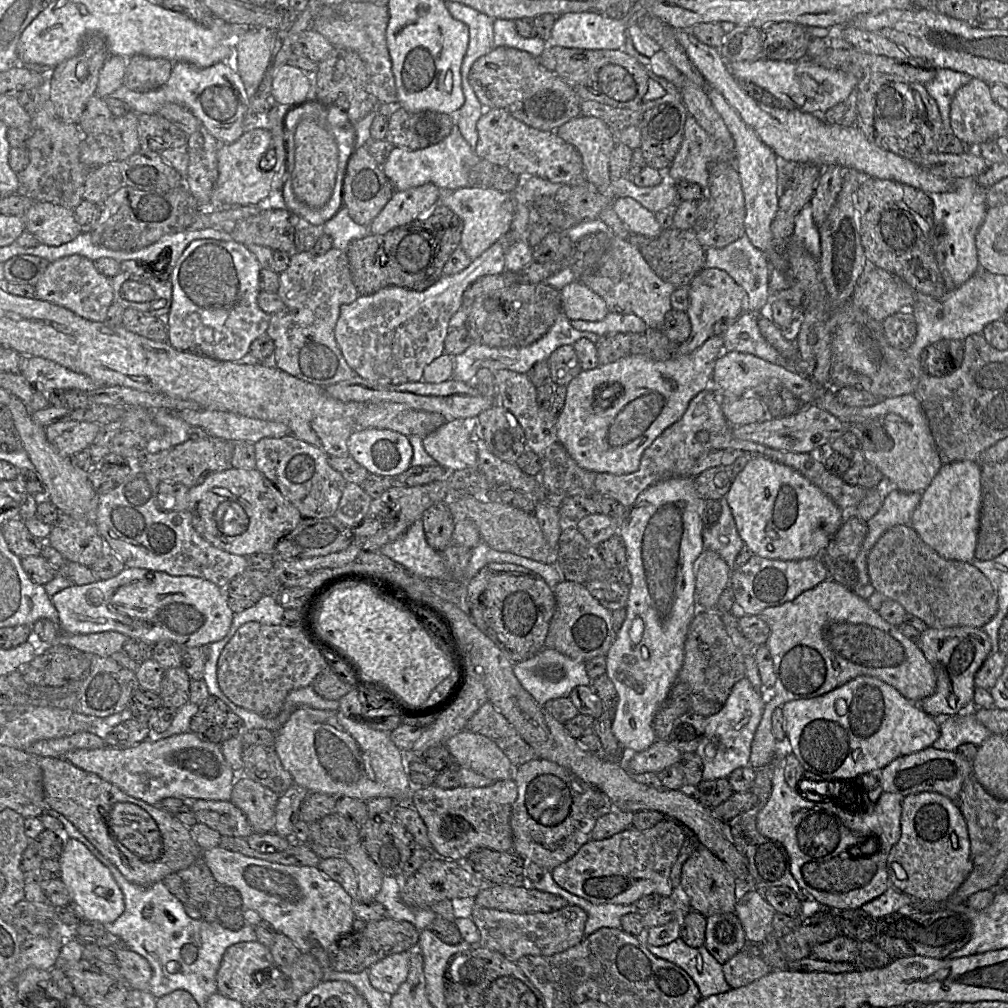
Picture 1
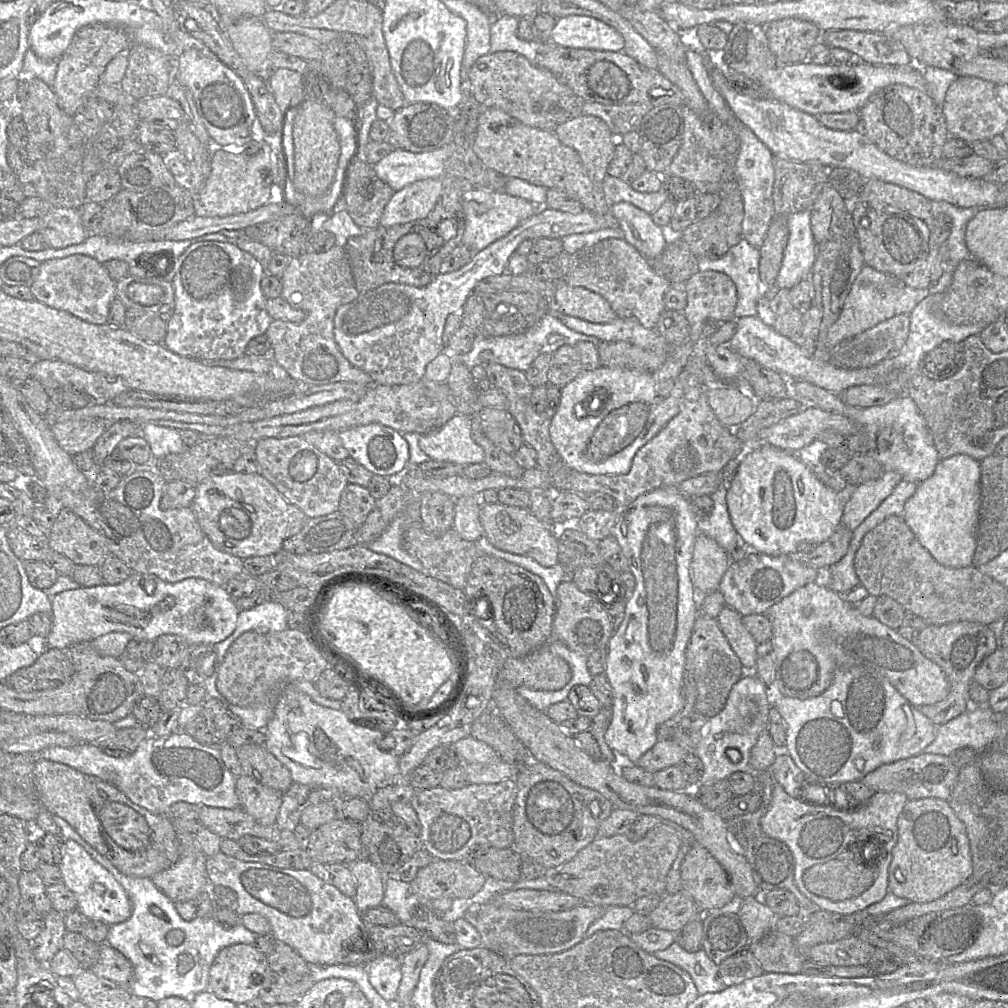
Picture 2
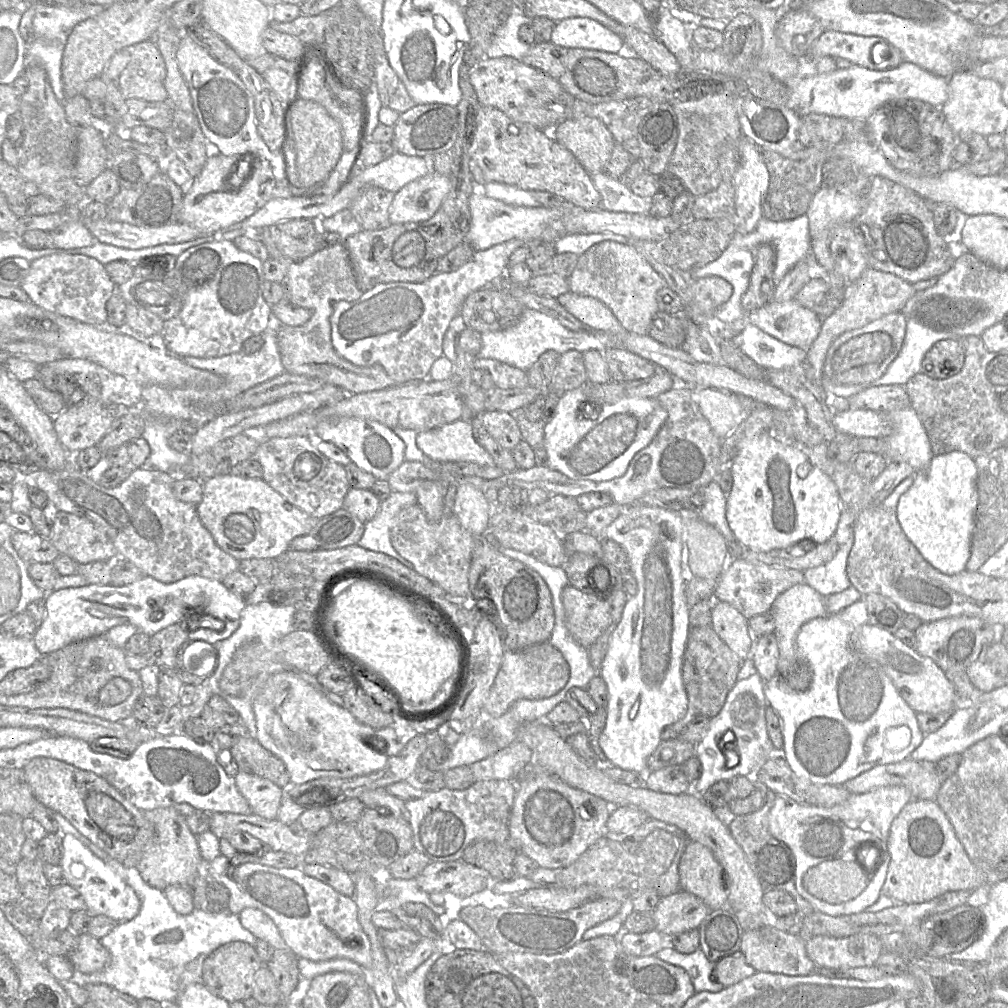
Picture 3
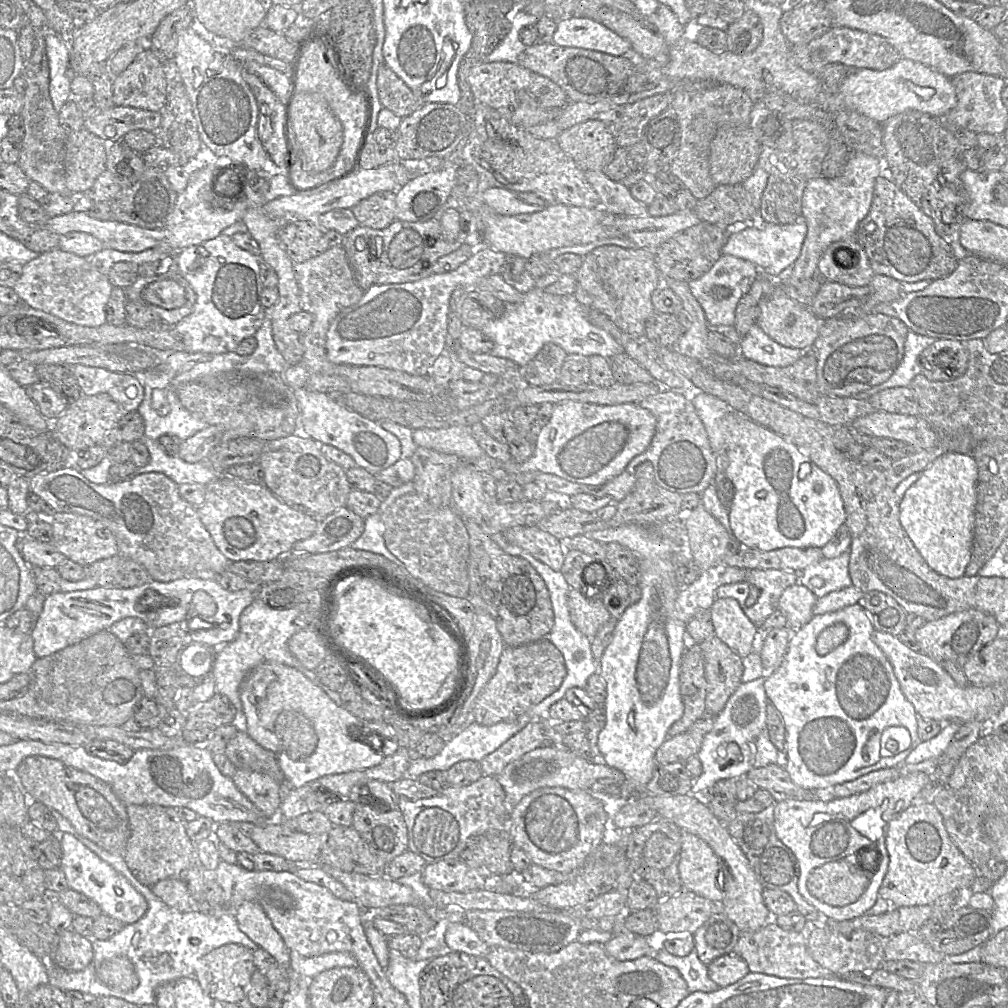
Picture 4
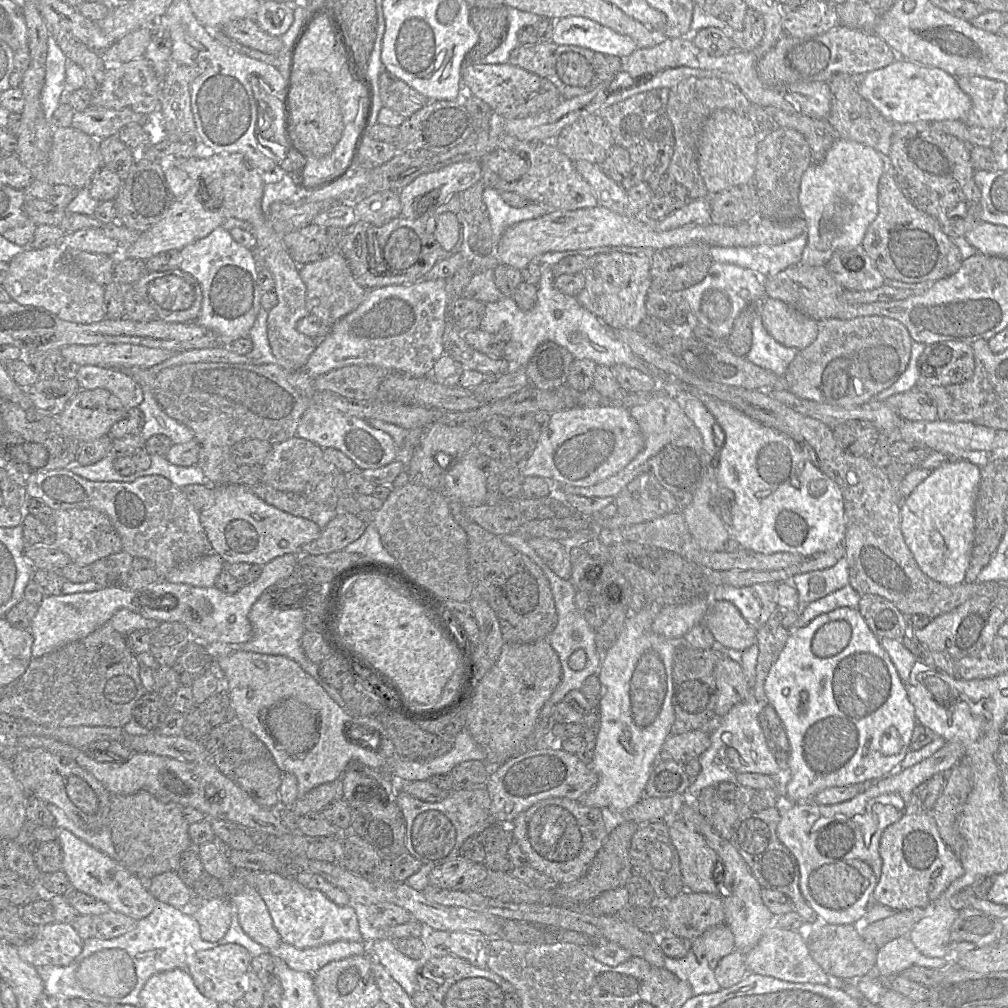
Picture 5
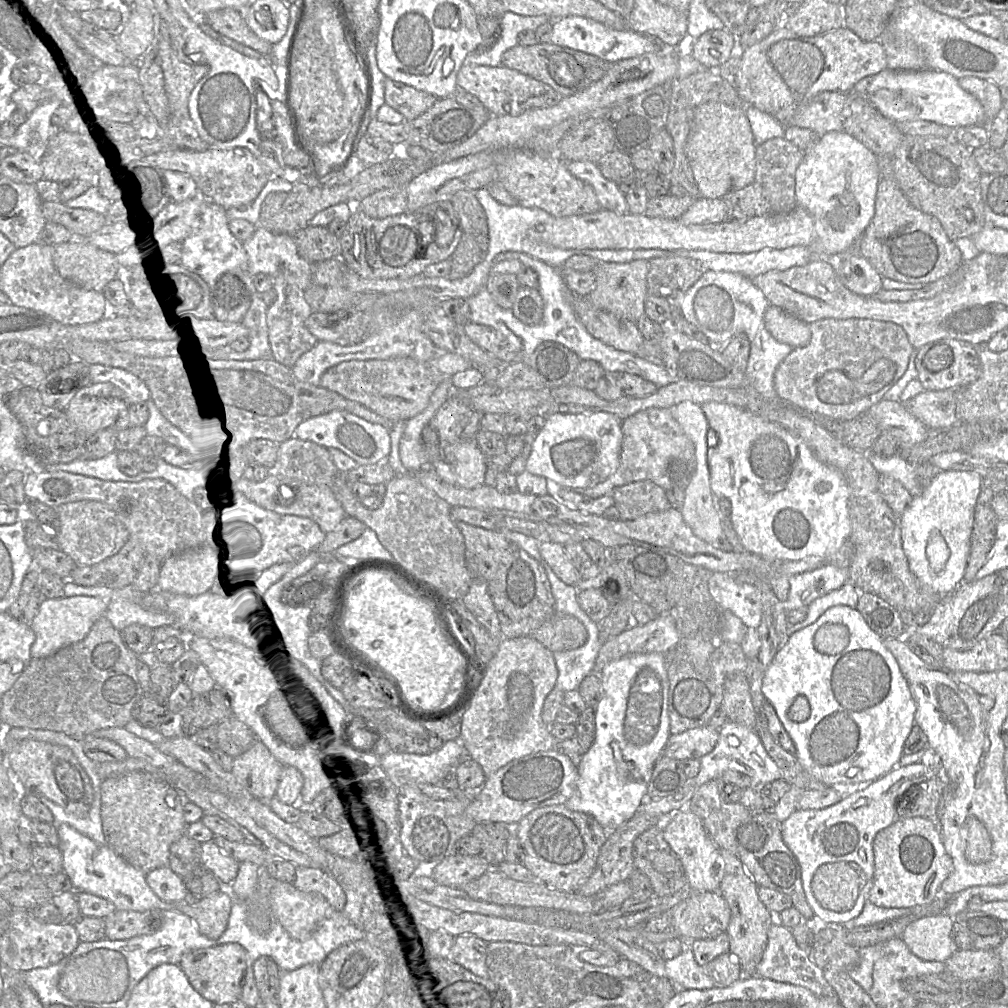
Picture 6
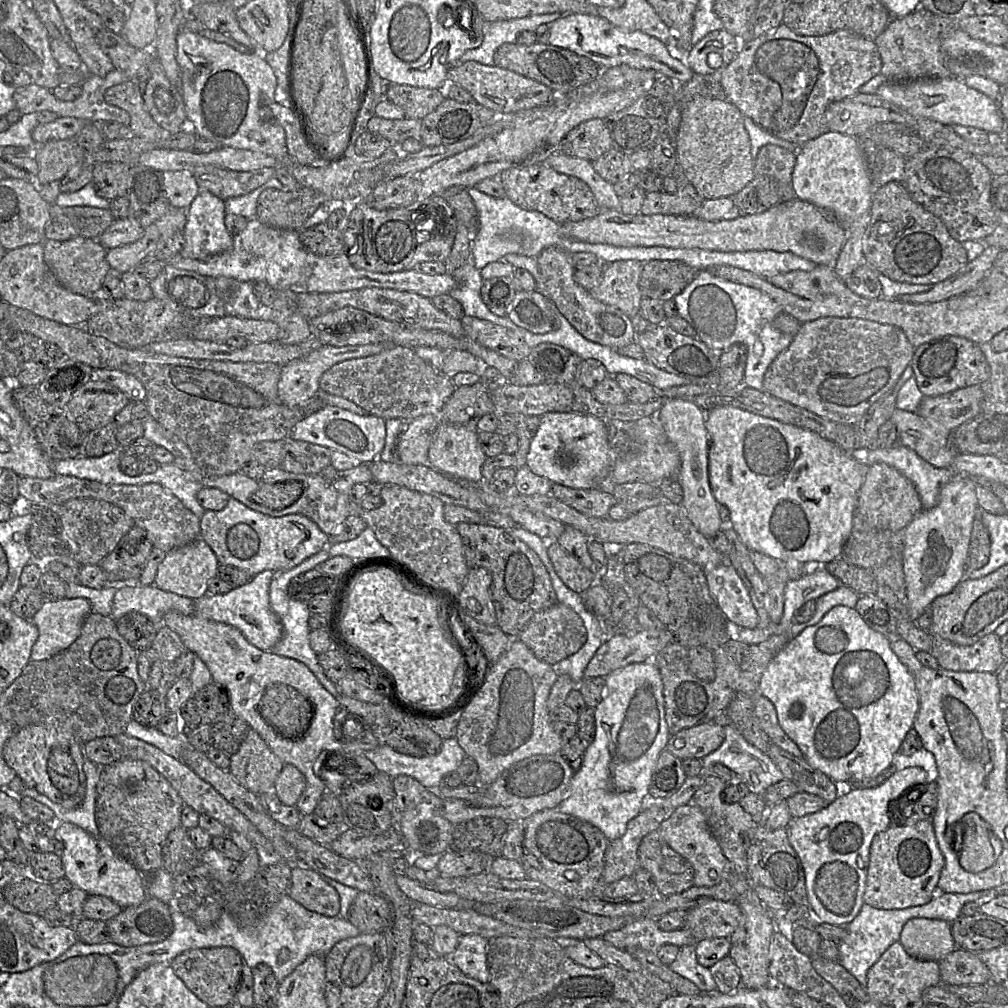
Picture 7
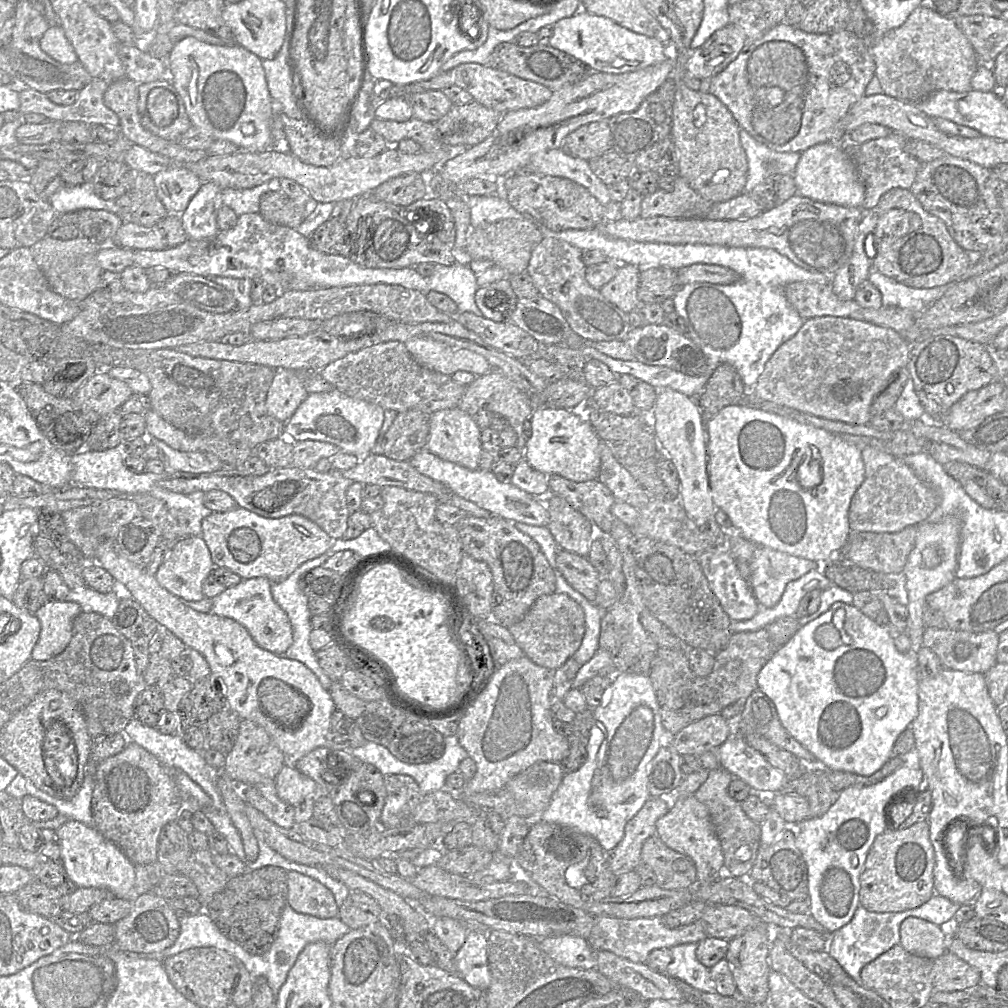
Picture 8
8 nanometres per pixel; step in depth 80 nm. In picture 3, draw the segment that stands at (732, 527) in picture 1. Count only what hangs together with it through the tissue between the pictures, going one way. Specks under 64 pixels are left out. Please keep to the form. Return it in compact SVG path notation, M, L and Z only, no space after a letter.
M716 480L705 486L702 491L705 501L698 516L714 526L723 535L727 543L734 541L736 538L726 517L727 494L722 491Z

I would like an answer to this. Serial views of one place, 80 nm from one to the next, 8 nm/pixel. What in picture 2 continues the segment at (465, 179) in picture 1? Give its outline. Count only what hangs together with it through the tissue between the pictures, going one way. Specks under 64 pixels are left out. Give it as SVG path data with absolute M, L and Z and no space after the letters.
M453 139L441 148L428 152L415 153L394 149L372 166L378 178L396 192L416 181L443 179L445 161L454 151Z

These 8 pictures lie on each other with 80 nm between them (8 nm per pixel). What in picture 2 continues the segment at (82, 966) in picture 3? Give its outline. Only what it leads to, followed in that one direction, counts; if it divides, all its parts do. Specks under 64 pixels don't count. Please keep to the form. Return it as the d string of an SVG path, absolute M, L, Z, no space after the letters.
M106 942L100 944L99 960L90 970L97 976L126 987L133 975L131 962Z

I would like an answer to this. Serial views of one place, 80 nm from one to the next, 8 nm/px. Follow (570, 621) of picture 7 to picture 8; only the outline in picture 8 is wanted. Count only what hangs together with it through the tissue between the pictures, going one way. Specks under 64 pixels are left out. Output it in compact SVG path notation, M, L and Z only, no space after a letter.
M553 593L539 597L522 620L508 630L525 656L535 664L555 671L579 649L585 634L585 614L567 594Z

